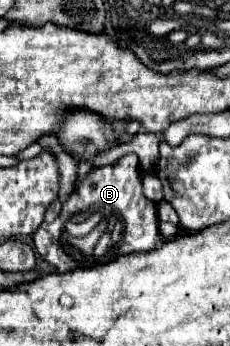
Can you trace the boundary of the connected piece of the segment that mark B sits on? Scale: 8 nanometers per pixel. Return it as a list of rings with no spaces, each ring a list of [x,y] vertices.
[[[134,153],[124,155],[112,165],[98,167],[90,171],[82,185],[70,195],[70,199],[62,205],[62,213],[56,221],[42,223],[32,235],[36,251],[54,265],[60,273],[68,273],[74,269],[82,269],[82,251],[70,251],[70,237],[86,237],[96,227],[96,223],[104,221],[106,217],[118,217],[118,229],[122,229],[122,239],[118,245],[118,255],[130,253],[146,253],[158,247],[160,229],[158,229],[158,207],[144,195],[142,189],[142,173],[138,165],[138,157]]]

